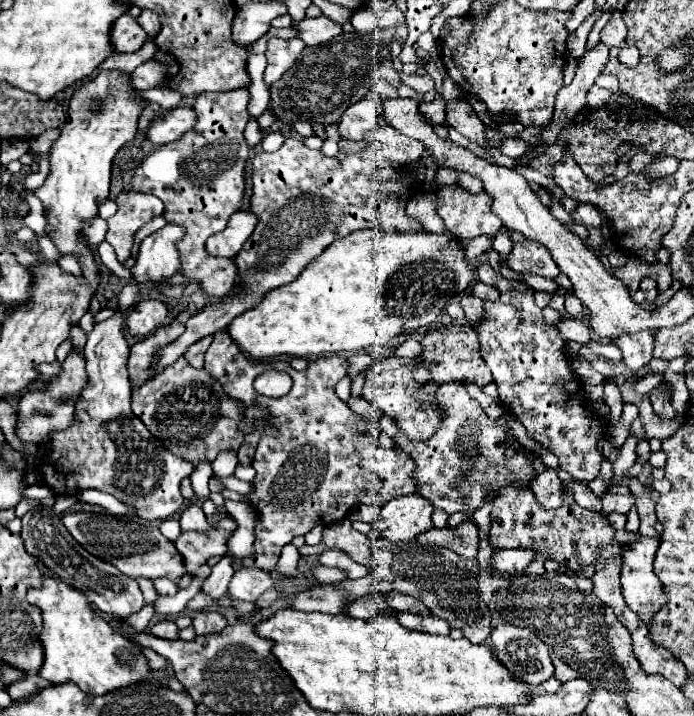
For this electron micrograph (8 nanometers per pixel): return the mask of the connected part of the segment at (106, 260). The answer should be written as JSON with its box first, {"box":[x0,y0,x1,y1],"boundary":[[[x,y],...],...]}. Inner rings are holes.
{"box":[97,240,132,281],"boundary":[[[104,240],[97,246],[97,252],[100,256],[101,262],[109,269],[110,272],[120,278],[126,279],[127,281],[131,280],[132,275],[130,270],[125,268],[123,264],[119,263],[113,247],[111,247],[107,241]]]}

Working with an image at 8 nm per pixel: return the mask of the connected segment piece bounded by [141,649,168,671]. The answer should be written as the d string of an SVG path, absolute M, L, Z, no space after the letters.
M141 649L141 651L143 651L143 655L145 655L145 659L149 659L149 669L153 669L153 671L165 669L165 666L168 664L165 657L161 657L159 653L155 653L153 649Z

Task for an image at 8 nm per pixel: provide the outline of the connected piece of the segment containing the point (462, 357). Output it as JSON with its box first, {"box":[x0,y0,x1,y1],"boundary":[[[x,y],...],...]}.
{"box":[423,325,493,387],"boundary":[[[449,325],[443,329],[433,329],[423,337],[423,361],[431,363],[425,365],[427,369],[449,369],[445,373],[453,373],[453,381],[471,381],[477,387],[485,387],[487,383],[493,381],[485,361],[479,355],[479,341],[477,341],[477,333],[471,327],[465,325]]]}

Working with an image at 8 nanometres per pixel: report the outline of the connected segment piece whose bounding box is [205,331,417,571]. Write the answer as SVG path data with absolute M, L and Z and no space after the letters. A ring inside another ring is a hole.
M227 331L215 333L213 343L205 353L205 371L215 379L221 381L221 387L229 397L235 401L241 401L245 409L249 405L261 405L269 411L269 415L263 419L271 423L279 435L277 437L267 437L263 435L259 439L255 459L253 459L253 469L257 471L255 479L251 481L253 491L245 495L245 501L253 507L255 511L255 543L253 543L253 553L249 557L233 557L231 565L237 571L237 565L257 565L257 569L269 569L275 571L275 565L279 561L281 549L291 543L293 537L309 533L313 527L321 525L327 527L329 523L335 523L339 519L345 519L347 513L369 501L349 501L349 493L353 497L403 497L403 495L415 495L417 493L417 481L413 477L415 471L415 461L403 453L403 451L385 451L377 445L375 431L377 423L365 419L363 415L351 411L345 401L341 401L335 395L335 385L339 379L347 375L347 359L341 355L331 355L331 357L321 357L311 361L309 369L305 371L295 371L287 361L271 361L271 363L255 363L247 359L241 349L235 345L235 341L229 337ZM267 369L287 369L289 375L293 375L293 387L289 395L281 399L271 399L265 395L259 395L253 389L253 381L259 373Z

